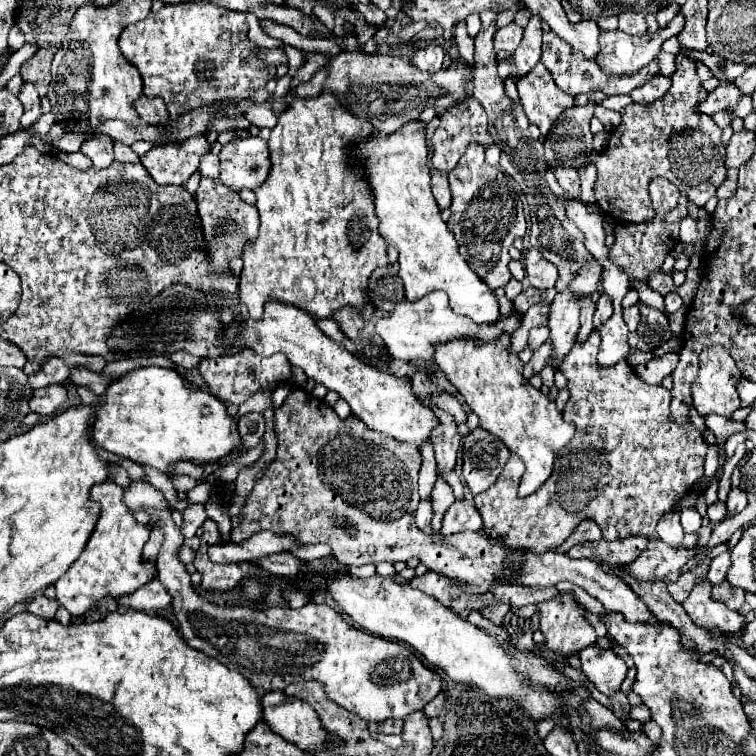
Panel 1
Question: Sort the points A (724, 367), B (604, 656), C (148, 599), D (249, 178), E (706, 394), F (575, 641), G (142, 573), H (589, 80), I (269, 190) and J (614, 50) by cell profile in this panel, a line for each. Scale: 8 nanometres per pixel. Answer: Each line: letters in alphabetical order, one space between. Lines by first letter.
A E
B
C
D
F
G
H
I
J

